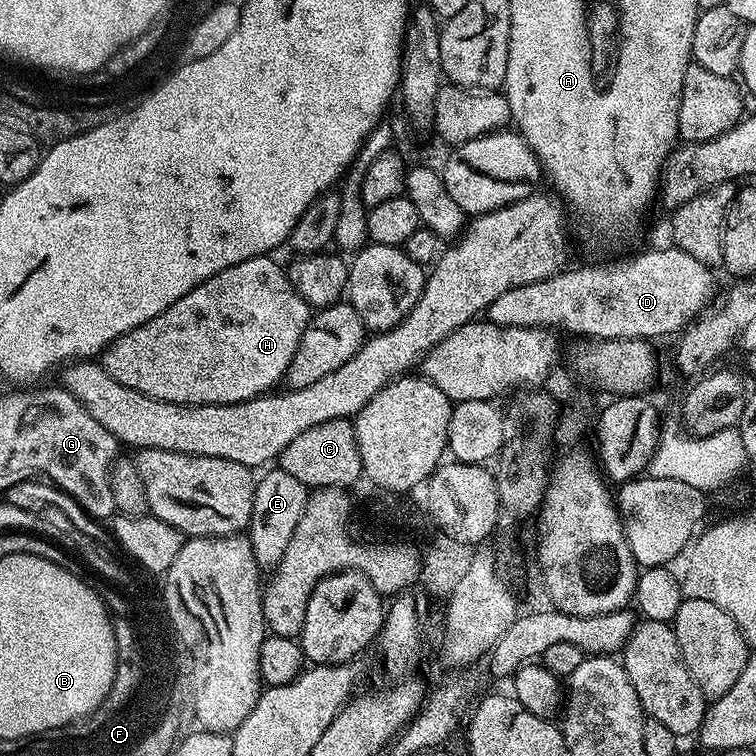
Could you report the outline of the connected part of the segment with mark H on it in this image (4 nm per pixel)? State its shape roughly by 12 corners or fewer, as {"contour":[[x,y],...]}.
{"contour":[[271,255],[102,353],[122,386],[237,404],[283,381],[310,306]]}

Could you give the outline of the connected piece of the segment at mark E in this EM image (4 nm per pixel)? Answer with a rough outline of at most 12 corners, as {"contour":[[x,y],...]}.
{"contour":[[279,466],[256,480],[246,535],[275,570],[310,490]]}

